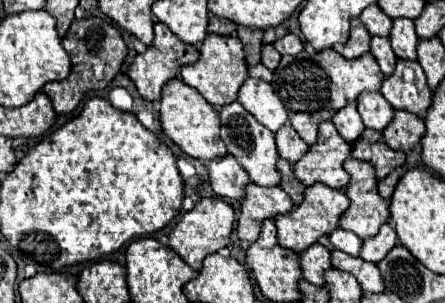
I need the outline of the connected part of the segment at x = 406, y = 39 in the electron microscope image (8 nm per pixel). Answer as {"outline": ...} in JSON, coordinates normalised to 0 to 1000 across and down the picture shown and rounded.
{"outline":[[[890,59],[885,92],[876,106],[876,139],[894,191],[908,198],[935,198],[935,152],[939,152],[939,112],[930,99],[930,73],[917,59]]]}

